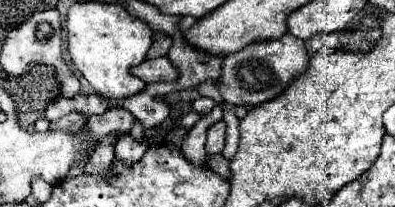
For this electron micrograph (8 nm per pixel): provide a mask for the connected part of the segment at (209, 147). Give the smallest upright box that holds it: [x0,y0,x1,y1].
[205,122,225,154]

